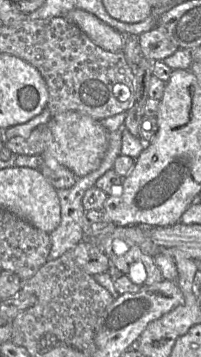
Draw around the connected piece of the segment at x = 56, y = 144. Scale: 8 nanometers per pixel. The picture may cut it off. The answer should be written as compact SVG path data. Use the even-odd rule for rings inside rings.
M68 111L53 116L47 126L51 131L51 143L40 155L42 158L53 157L61 165L70 169L76 177L86 176L100 166L109 136L101 121L76 111Z

